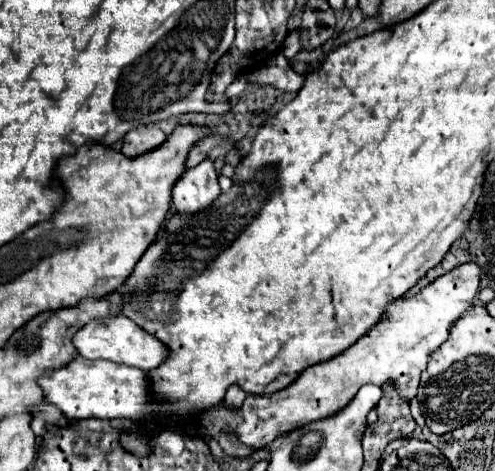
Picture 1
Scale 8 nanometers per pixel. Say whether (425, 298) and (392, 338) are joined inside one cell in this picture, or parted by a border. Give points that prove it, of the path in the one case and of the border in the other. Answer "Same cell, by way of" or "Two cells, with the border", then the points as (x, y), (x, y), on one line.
Same cell, by way of (435, 307)

